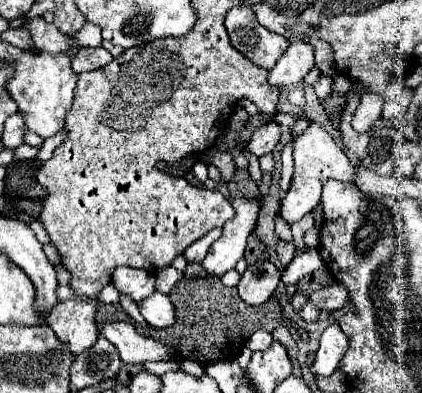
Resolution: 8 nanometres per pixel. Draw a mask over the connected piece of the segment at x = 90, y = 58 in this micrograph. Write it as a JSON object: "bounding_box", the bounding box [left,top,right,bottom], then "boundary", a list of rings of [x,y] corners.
{"bounding_box":[73,47,111,73],"boundary":[[[95,47],[95,49],[77,49],[75,57],[73,57],[73,71],[75,73],[83,73],[83,71],[91,71],[91,69],[99,69],[101,65],[107,65],[111,61],[111,53],[103,47]]]}

